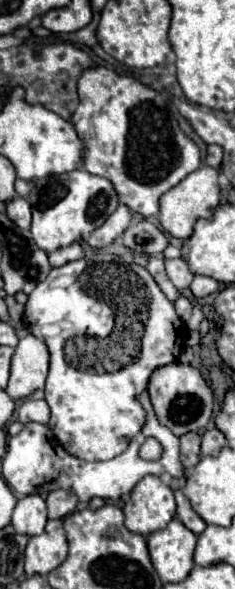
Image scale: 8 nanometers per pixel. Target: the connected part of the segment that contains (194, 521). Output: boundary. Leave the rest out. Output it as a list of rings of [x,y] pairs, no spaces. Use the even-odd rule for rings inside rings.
[[[175,490],[175,500],[177,500],[177,518],[195,534],[201,534],[205,530],[205,522],[197,516],[197,512],[191,508],[189,500],[181,490]]]

